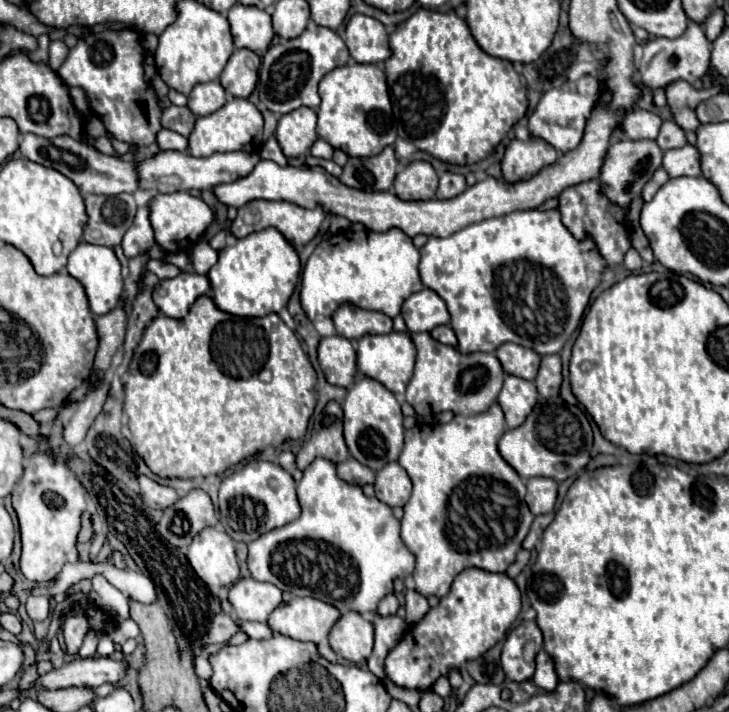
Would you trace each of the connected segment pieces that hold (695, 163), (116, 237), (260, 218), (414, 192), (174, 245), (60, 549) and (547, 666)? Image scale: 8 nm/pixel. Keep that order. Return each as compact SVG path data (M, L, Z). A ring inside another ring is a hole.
M686 144L682 148L674 148L666 152L666 160L662 164L668 176L700 176L700 154L694 146Z
M86 194L86 214L88 222L84 226L84 240L100 246L118 246L122 236L130 228L136 216L136 202L132 194L116 194L116 196L96 196Z
M252 200L252 202L248 202L246 206L242 206L242 208L238 210L238 216L236 216L236 218L232 220L232 224L230 224L230 234L236 236L236 238L244 238L244 236L248 236L248 234L252 234L252 232L258 232L258 230L264 230L264 228L274 226L276 230L280 230L280 232L284 234L284 238L286 238L292 246L300 248L300 246L308 244L308 242L318 234L318 228L320 228L320 224L322 224L324 218L326 218L326 212L324 212L324 208L320 208L320 206L308 210L308 208L300 208L300 206L292 204L292 202Z
M418 160L396 174L394 192L402 200L430 200L438 188L438 174L430 162Z
M172 192L172 194L156 194L150 206L150 222L154 226L156 242L166 252L182 252L192 250L200 236L206 232L210 222L214 220L214 214L210 206L202 200L192 196L190 192Z
M36 452L28 462L32 462L27 468L30 472L25 472L12 490L12 506L18 514L22 530L20 570L22 574L60 574L66 562L78 562L76 536L80 532L82 512L86 510L84 488L64 462L48 456L46 452ZM46 492L54 492L64 498L64 506L50 508L44 500Z
M544 650L536 658L536 674L534 674L532 682L538 688L548 690L548 692L552 692L552 688L556 688L556 684L560 682L560 678L556 676L556 668L552 664L552 658Z

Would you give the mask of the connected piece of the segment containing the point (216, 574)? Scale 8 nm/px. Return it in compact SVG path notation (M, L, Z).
M204 528L188 550L188 562L210 590L230 586L240 578L234 540L216 528Z

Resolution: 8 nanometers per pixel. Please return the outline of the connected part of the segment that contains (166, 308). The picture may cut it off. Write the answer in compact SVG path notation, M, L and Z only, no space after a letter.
M184 272L172 280L162 280L154 290L156 306L170 318L184 318L198 296L210 290L208 276Z

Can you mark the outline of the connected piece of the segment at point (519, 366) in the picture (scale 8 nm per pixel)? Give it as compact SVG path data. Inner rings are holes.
M502 344L496 350L496 356L502 362L502 368L506 374L514 374L524 380L536 378L536 372L542 360L536 352L532 352L530 348L518 346L518 344Z

